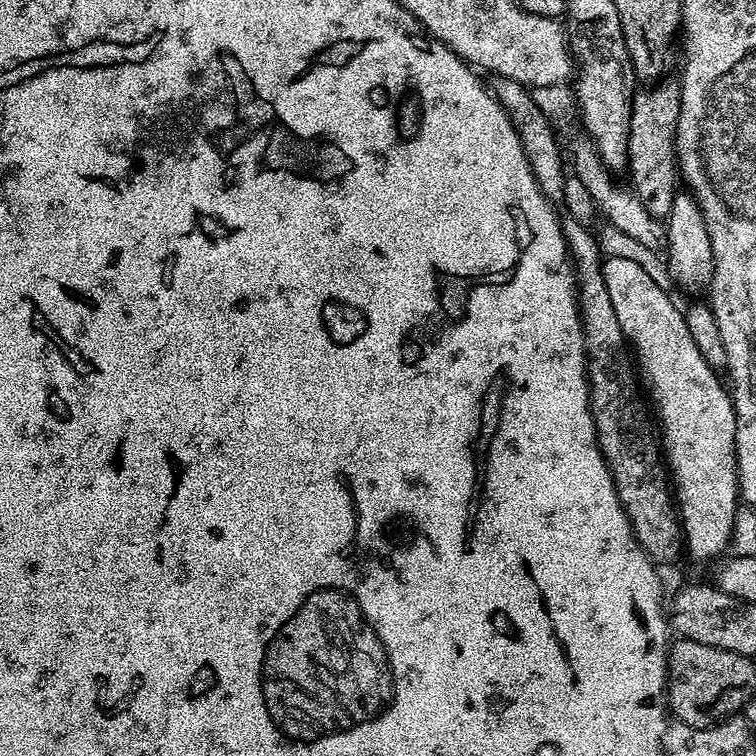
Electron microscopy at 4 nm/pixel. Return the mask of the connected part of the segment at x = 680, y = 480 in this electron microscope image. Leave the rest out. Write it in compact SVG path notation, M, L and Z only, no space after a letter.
M612 256L603 261L602 267L604 281L610 290L610 302L614 302L614 314L618 314L624 339L634 349L634 360L646 385L647 395L650 400L652 395L660 411L658 428L664 431L662 452L674 485L674 499L678 505L682 532L686 537L687 555L692 555L696 560L715 561L729 551L736 509L741 499L736 461L736 408L732 404L729 389L708 365L706 358L702 358L702 350L698 350L694 338L690 338L690 326L686 326L684 312L676 309L675 302L664 293L663 286L638 261L628 256Z

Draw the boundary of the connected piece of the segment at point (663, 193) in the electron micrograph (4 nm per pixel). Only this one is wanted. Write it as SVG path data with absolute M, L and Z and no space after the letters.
M668 76L645 88L648 89L633 95L628 131L628 174L632 178L633 192L647 212L657 220L664 220L673 208L680 184L675 149L678 114L681 113L680 80Z

